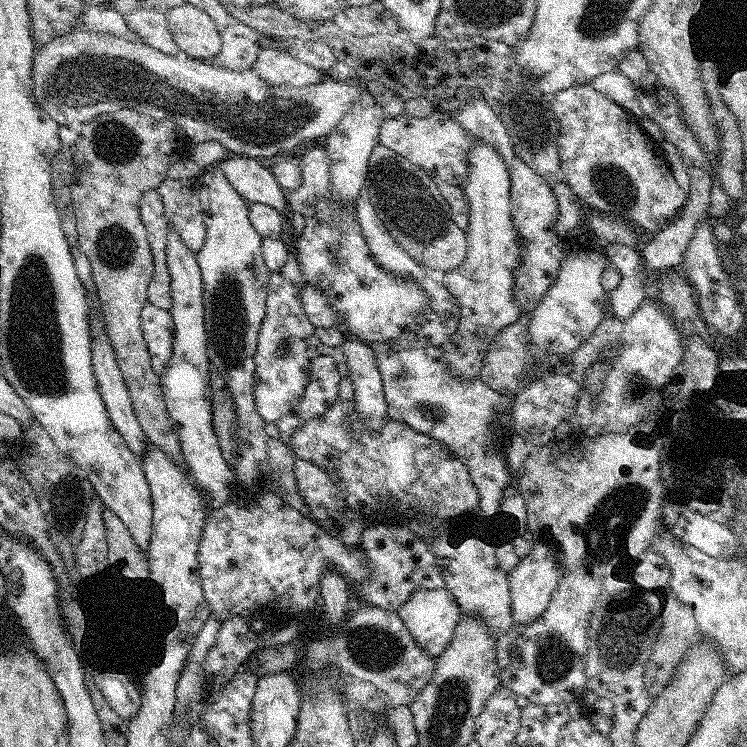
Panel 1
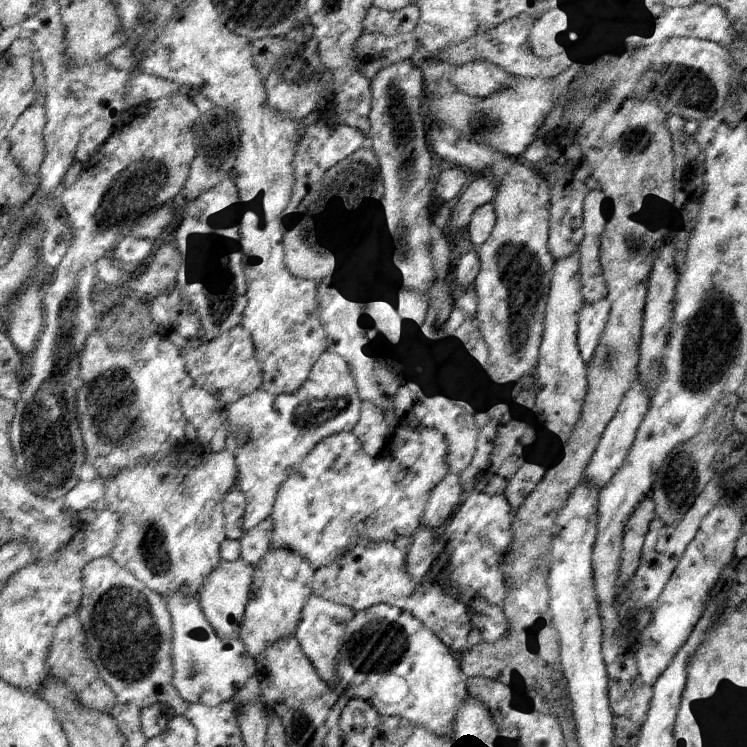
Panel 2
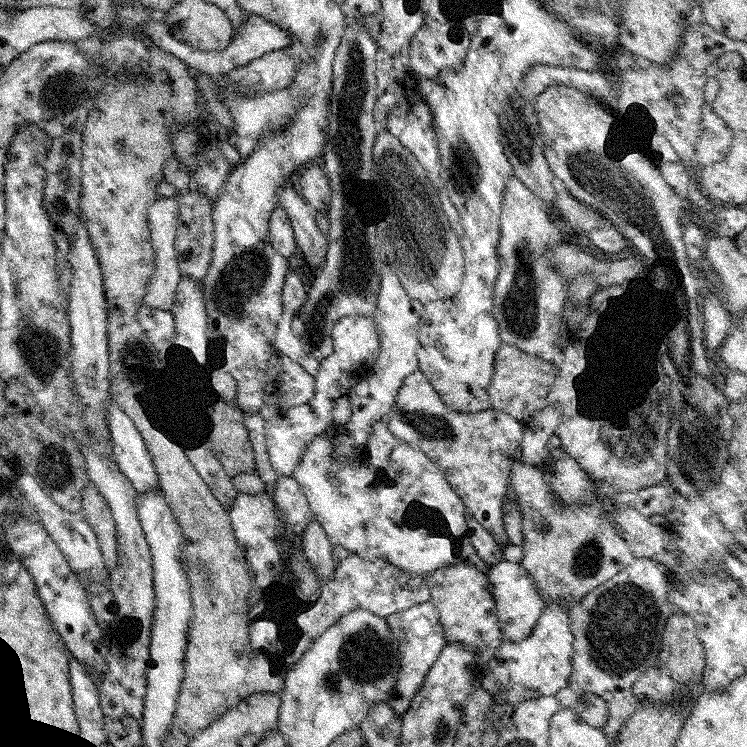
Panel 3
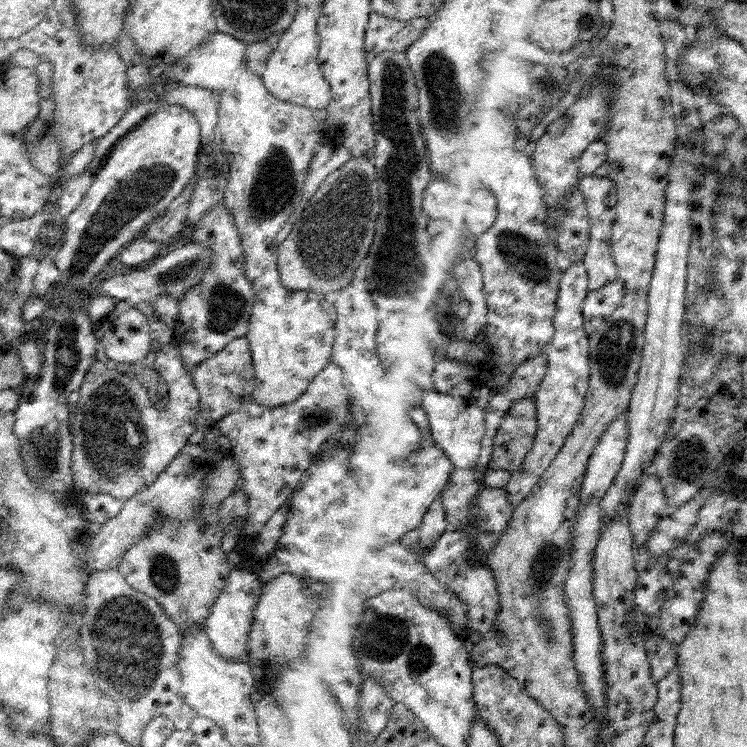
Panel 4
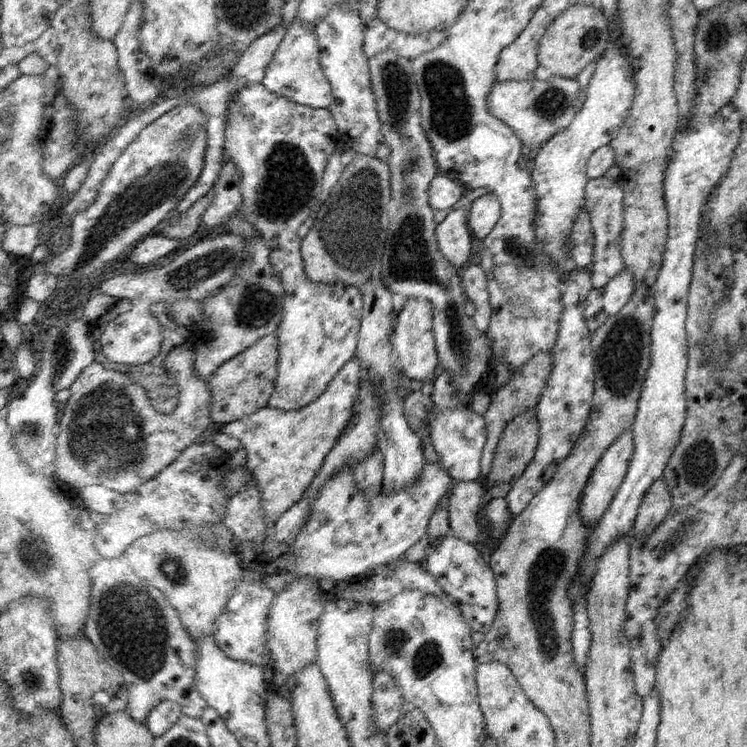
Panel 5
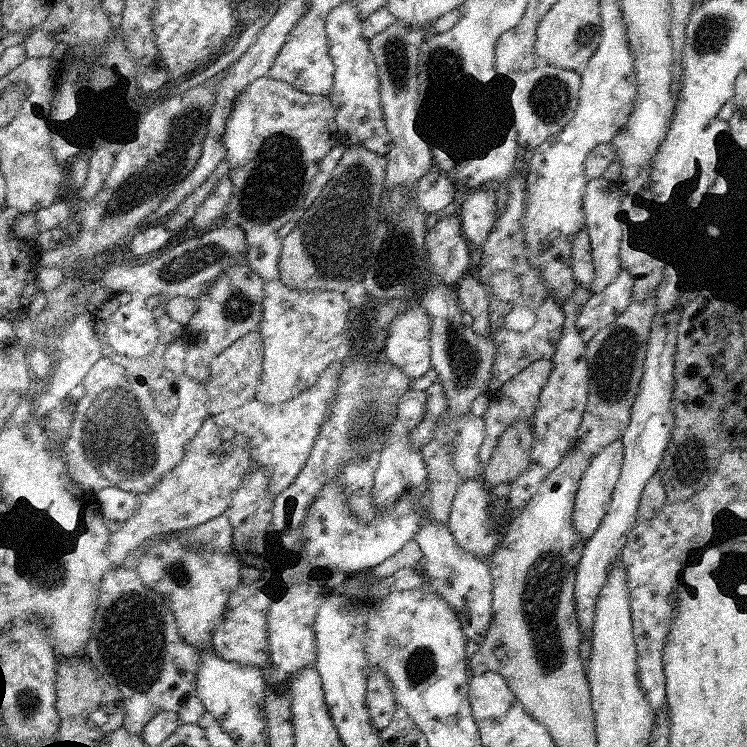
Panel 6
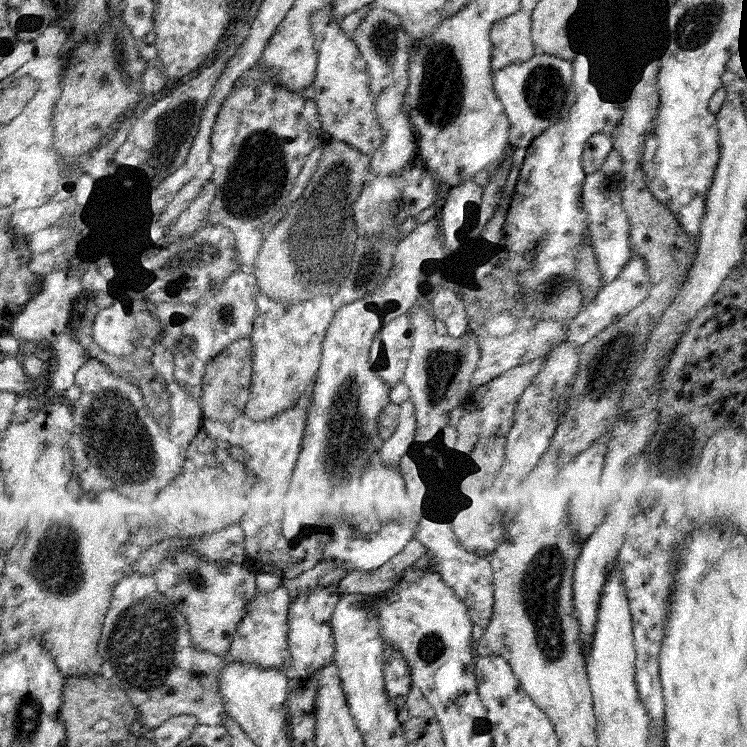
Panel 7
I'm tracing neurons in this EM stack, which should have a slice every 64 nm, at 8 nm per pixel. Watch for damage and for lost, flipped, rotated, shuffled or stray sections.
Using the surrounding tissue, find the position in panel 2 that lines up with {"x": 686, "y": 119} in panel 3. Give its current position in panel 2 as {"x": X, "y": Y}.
{"x": 64, "y": 112}

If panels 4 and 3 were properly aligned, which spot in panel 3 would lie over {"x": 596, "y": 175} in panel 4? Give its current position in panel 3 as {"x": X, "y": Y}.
{"x": 167, "y": 192}

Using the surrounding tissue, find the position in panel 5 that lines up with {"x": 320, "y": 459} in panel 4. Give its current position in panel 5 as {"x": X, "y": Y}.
{"x": 332, "y": 461}

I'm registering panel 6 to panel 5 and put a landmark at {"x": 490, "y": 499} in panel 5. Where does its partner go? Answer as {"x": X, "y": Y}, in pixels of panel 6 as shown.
{"x": 488, "y": 498}

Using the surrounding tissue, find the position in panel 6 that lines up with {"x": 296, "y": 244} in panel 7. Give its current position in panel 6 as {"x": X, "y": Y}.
{"x": 315, "y": 245}

